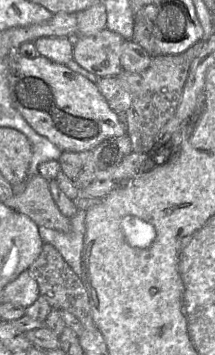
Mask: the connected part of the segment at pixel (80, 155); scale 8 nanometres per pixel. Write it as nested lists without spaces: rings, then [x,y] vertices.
[[[126,133],[119,137],[108,138],[88,151],[62,152],[58,161],[61,171],[79,190],[83,190],[93,181],[103,178],[103,173],[112,172],[130,153],[132,153],[131,140]]]

